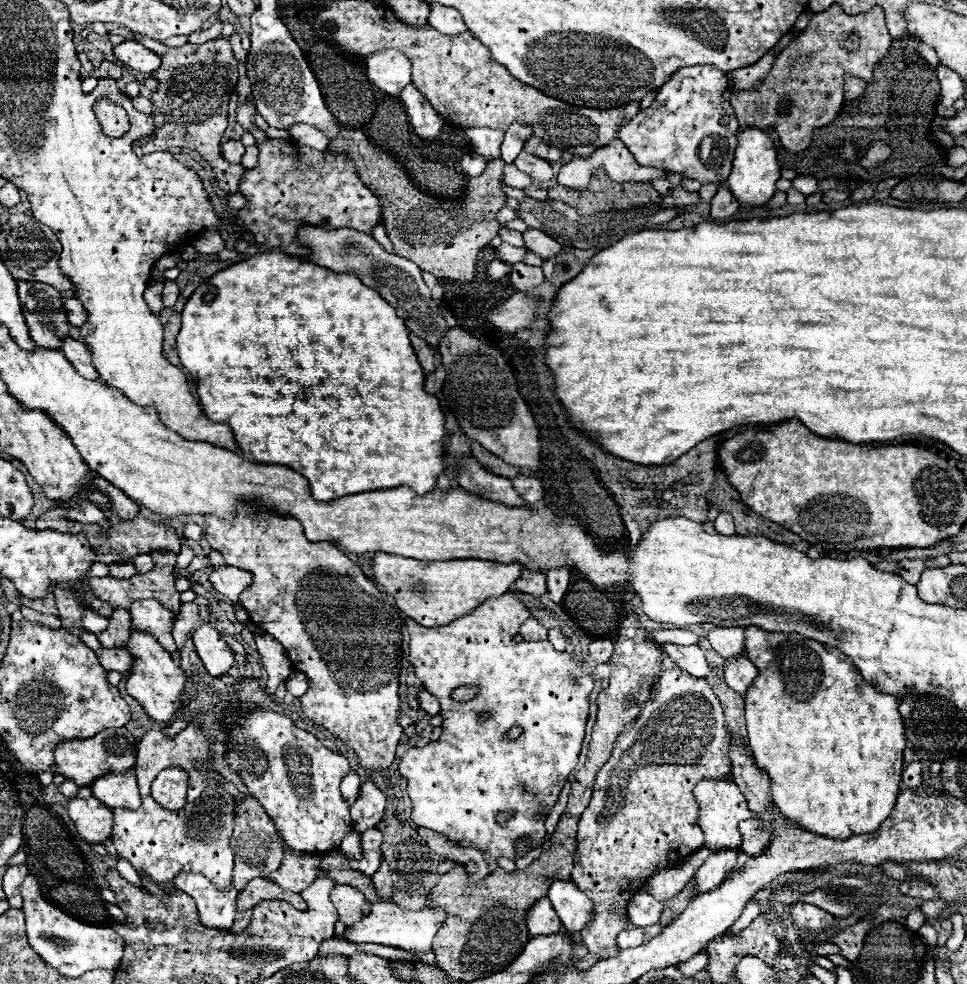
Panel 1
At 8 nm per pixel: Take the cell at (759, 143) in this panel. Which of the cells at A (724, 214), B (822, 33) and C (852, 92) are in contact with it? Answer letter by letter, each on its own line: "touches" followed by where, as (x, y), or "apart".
A: touches (732, 194)
B: touches (754, 127)
C: apart

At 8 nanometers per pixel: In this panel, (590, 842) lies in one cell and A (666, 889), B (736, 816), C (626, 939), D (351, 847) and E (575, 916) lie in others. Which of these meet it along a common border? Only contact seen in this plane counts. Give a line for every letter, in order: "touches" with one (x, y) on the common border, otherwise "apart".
A: touches (672, 866)
B: touches (697, 803)
C: touches (616, 938)
D: apart
E: touches (589, 898)

